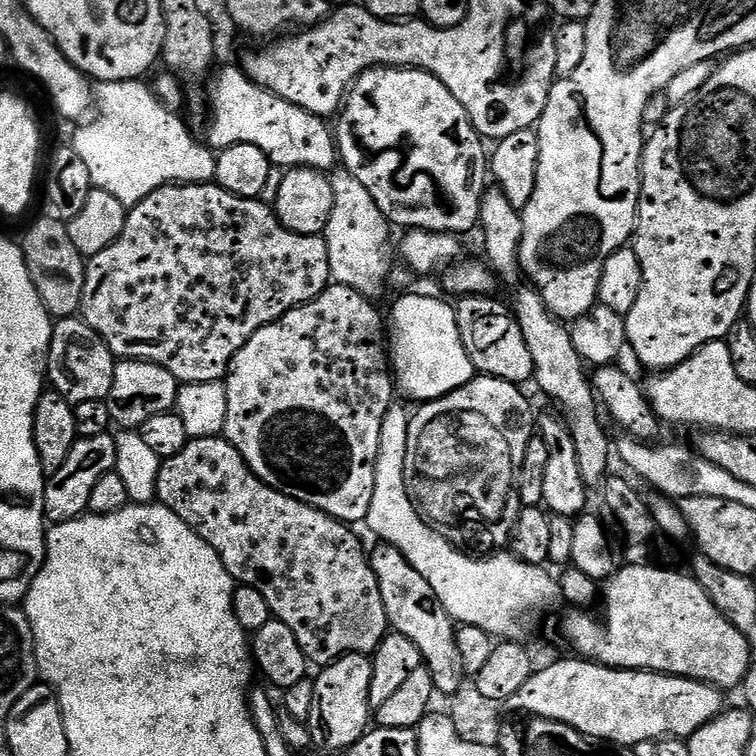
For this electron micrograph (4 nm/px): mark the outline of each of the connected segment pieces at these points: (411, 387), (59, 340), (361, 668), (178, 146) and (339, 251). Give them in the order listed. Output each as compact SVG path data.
M406 294L395 302L392 316L389 315L388 318L388 345L395 387L399 391L401 388L415 402L440 400L463 384L469 384L474 378L474 369L466 354L466 346L462 346L455 307L434 296Z
M83 318L58 320L52 326L52 341L48 347L48 371L46 380L73 406L82 402L108 400L114 386L114 370L118 360L108 344L86 323Z
M362 652L340 656L332 664L323 665L319 672L320 676L315 677L314 706L310 706L307 723L312 748L343 753L354 747L370 728L370 717L374 712L370 702L370 682L374 678L372 656Z
M143 79L97 83L94 115L70 140L71 148L88 167L92 187L106 190L129 210L168 184L206 184L216 178L213 149L207 143L199 144L183 118L176 116L180 114L167 108L144 83Z
M335 169L329 180L334 187L334 208L322 235L327 243L332 280L350 286L368 299L378 300L386 290L392 266L389 248L391 225L374 198L370 198L366 186L347 169Z

